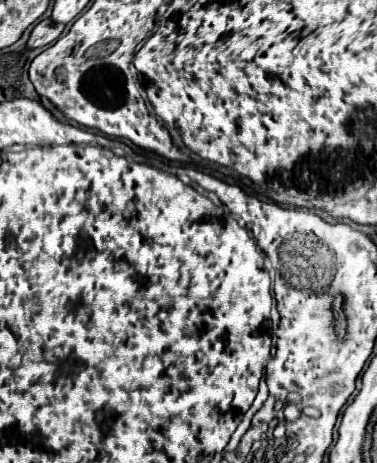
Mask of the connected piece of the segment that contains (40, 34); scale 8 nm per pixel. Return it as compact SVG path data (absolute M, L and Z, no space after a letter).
M44 19L44 21L40 21L40 23L34 27L34 31L32 31L32 35L30 35L26 47L28 47L28 49L46 47L46 45L54 43L54 41L62 35L62 31L64 31L64 25L60 25L60 23L50 23L50 19Z

